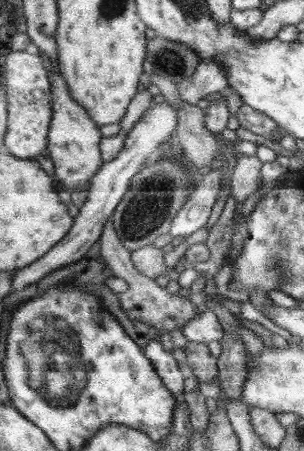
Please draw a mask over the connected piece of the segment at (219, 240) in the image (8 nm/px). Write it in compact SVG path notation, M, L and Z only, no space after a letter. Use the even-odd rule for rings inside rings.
M230 195L226 201L224 211L220 215L216 224L210 229L209 237L205 241L205 245L210 250L210 257L207 262L202 264L194 264L192 268L199 273L207 273L215 279L215 275L223 267L226 261L226 252L231 247L232 228L234 228L234 216L239 208L240 203Z

